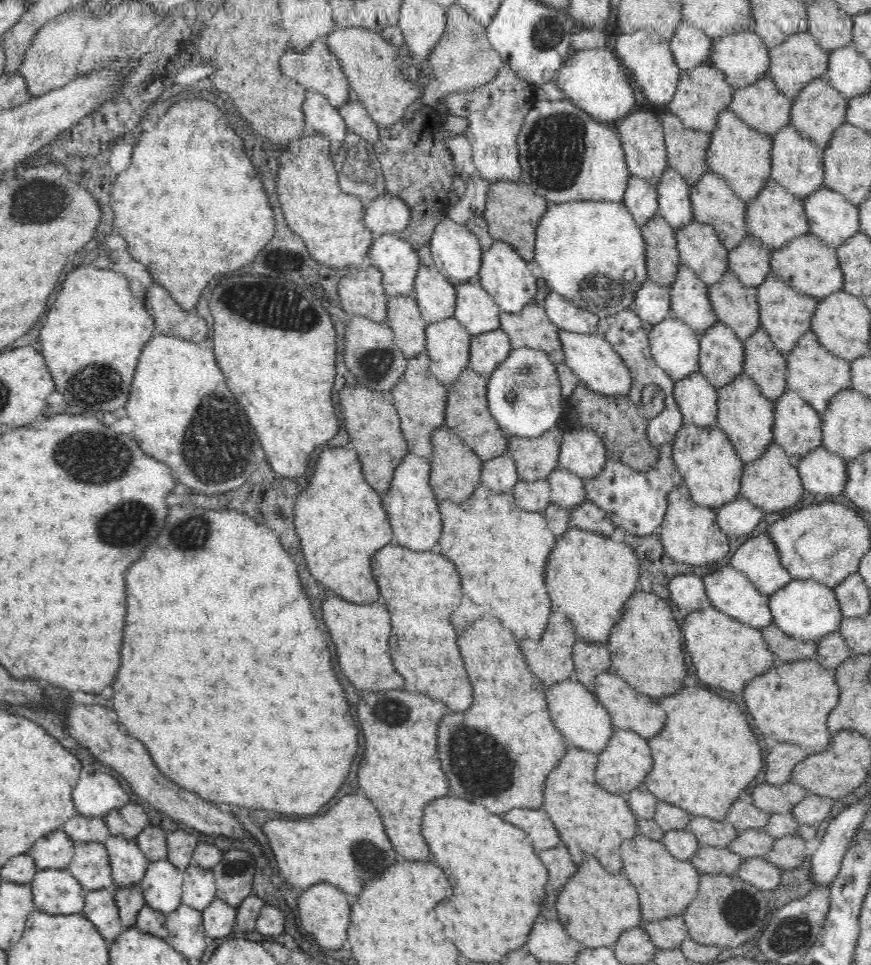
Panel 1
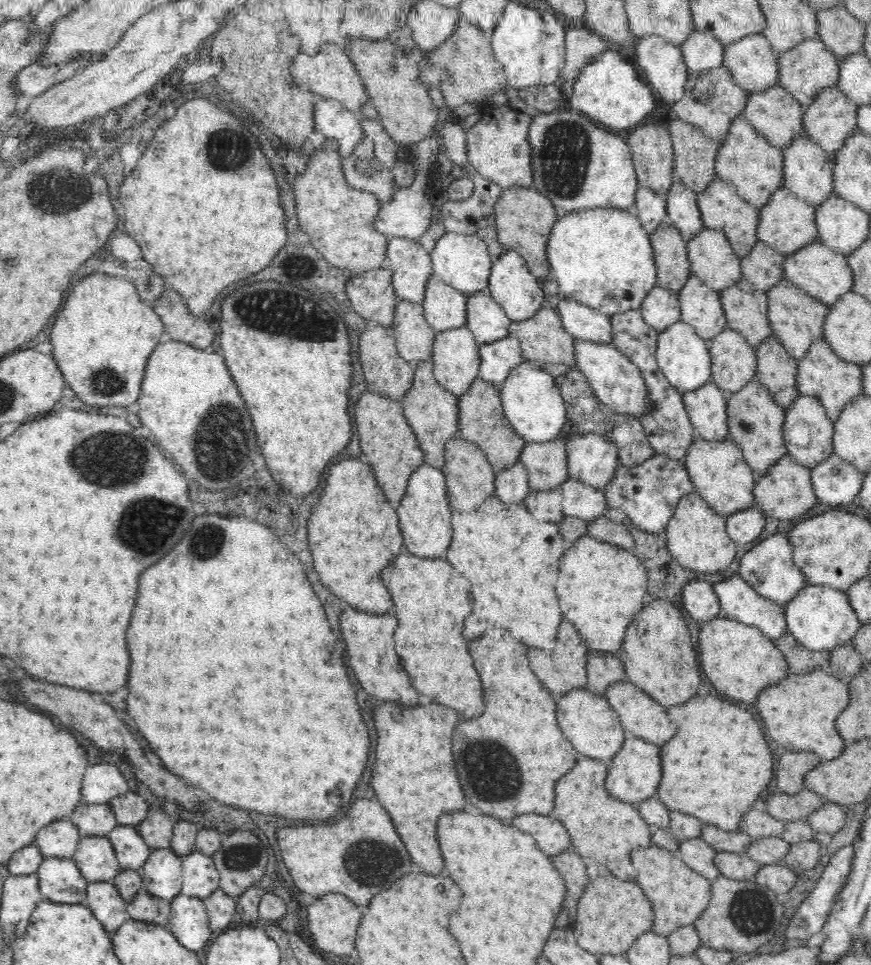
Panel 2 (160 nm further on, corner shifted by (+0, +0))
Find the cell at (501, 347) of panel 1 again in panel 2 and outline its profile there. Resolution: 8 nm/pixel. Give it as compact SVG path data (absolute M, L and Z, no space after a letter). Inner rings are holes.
M510 334L496 342L479 345L479 357L479 377L498 388L512 370L526 360L523 357L520 341Z

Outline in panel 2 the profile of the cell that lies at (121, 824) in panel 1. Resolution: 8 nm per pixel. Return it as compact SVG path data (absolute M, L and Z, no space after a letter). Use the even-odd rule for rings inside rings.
M132 789L120 797L114 797L108 804L116 815L117 824L137 826L147 817L149 802Z

